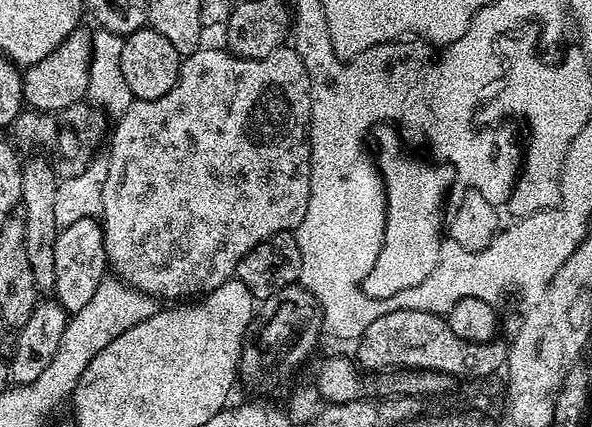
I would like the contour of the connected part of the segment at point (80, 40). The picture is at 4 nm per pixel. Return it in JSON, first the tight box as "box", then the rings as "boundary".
{"box":[21,28,93,112],"boundary":[[[78,28],[71,31],[67,40],[63,40],[63,44],[59,44],[59,48],[47,52],[47,56],[43,56],[43,60],[24,67],[21,75],[21,91],[25,97],[24,105],[37,112],[42,112],[41,110],[56,112],[82,101],[89,92],[89,73],[93,59],[92,40],[92,33],[88,29],[85,31],[85,28]]]}

